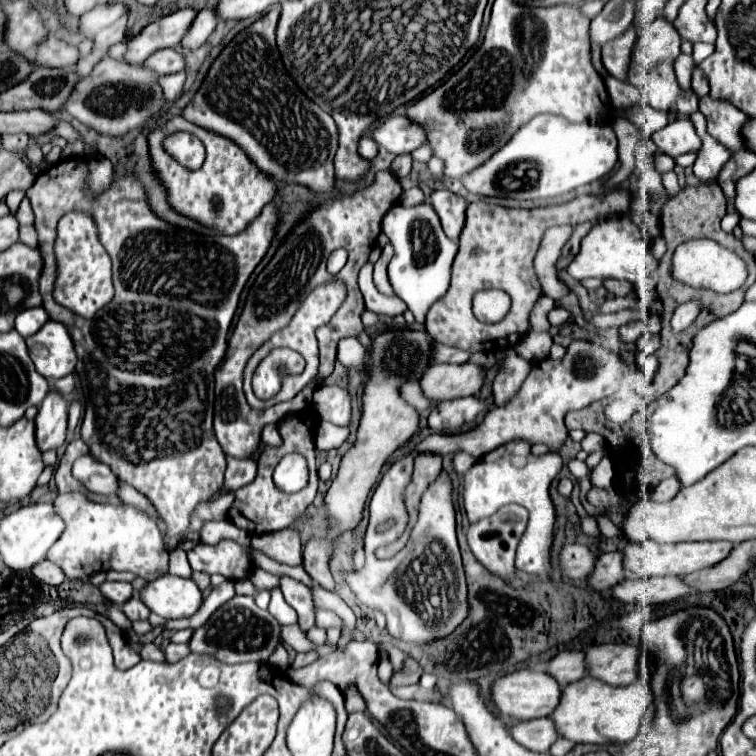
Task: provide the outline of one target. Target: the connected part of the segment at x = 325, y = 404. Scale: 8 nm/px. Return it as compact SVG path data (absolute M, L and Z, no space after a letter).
M321 386L313 394L313 406L321 420L337 426L351 422L351 394L339 386Z

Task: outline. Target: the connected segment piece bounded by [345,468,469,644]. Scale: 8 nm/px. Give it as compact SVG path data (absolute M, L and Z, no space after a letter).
M391 468L383 474L383 480L377 484L373 498L371 498L371 518L364 537L365 566L359 572L353 572L349 576L349 572L345 574L349 586L353 588L357 600L373 610L381 610L387 616L387 630L391 636L405 640L405 642L413 642L413 644L425 644L431 642L433 638L441 638L451 634L467 616L469 606L467 606L467 582L465 582L465 572L463 572L463 564L461 564L461 556L459 556L459 546L457 546L457 536L455 536L455 508L453 508L453 482L449 478L449 474L443 470L433 482L431 486L425 490L421 504L419 504L419 524L415 524L415 528L411 530L409 542L407 546L393 558L389 560L379 560L375 556L377 550L377 526L379 526L379 518L381 518L381 502L389 500L389 484L391 484Z

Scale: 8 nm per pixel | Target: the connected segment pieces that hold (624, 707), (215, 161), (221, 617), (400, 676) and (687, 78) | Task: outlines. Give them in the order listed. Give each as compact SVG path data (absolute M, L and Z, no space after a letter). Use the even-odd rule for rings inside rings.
M581 678L581 682L571 682L569 686L563 686L561 692L561 706L553 710L549 718L557 722L557 730L561 730L561 738L569 738L571 742L585 742L585 744L609 744L609 742L629 742L639 734L641 722L645 714L653 712L653 694L649 684L629 684L629 686L611 686L595 678Z
M173 116L171 120L167 120L167 124L151 130L147 134L147 144L149 144L153 172L161 180L161 184L167 192L167 204L177 214L187 216L189 220L195 220L207 228L213 228L217 234L225 234L225 236L239 234L243 228L249 226L249 222L253 222L253 218L257 218L257 214L261 214L263 206L269 204L277 194L277 184L271 178L267 178L249 160L249 156L241 150L241 146L237 146L233 140L229 140L221 134L213 134L211 130L205 130L201 126L193 126L191 122L183 120L181 116ZM177 130L187 130L203 142L203 146L207 150L207 158L199 170L191 172L191 170L183 168L163 150L161 138L165 138L165 136L169 136L169 132L177 132ZM213 196L219 196L223 210L219 210L219 212L213 210L213 206L211 206Z
M233 596L223 606L219 606L201 628L195 630L189 646L191 652L215 656L219 662L225 664L267 662L277 646L279 632L279 622L267 610L261 610L251 596Z
M407 658L405 660L405 668L401 672L395 672L393 678L391 678L391 686L409 686L409 684L417 684L419 678L421 678L423 670L421 666L413 660L413 658Z
M679 54L677 60L675 60L675 74L677 74L677 78L679 78L679 82L681 82L683 88L691 88L693 66L695 66L695 62L687 54Z

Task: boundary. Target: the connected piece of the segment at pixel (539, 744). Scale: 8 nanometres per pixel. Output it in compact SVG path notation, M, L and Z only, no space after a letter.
M549 718L517 722L515 726L509 726L509 734L515 738L515 742L533 752L547 752L549 746L559 738Z

